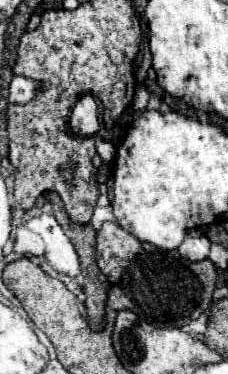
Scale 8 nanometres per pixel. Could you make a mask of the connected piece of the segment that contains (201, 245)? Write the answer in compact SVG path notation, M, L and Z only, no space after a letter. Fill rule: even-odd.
M188 236L178 248L180 256L190 260L190 262L206 260L208 258L208 250L210 250L210 240L206 236L198 236L198 238L196 236Z

